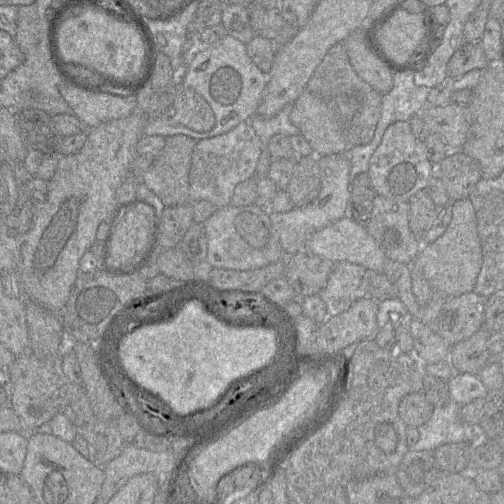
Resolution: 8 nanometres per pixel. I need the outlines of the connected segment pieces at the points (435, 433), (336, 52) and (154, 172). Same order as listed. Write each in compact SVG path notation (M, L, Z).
M450 401L443 407L434 407L431 418L418 427L419 439L410 450L434 451L447 443L466 442L479 446L487 439L478 425L465 423L461 419L461 405Z
M343 43L332 46L310 77L306 90L328 103L341 122L348 147L371 142L380 119L382 94L361 79L353 69Z
M185 135L165 137L162 151L153 159L141 180L165 207L189 201L189 171L194 147L199 140Z

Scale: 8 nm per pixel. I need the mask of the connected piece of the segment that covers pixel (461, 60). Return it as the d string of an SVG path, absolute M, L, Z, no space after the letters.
M479 42L464 43L447 64L448 81L455 80L473 69L484 70L490 63Z

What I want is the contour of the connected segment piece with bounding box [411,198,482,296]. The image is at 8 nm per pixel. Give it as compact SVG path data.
M469 198L454 201L447 229L435 242L422 246L411 268L422 273L435 292L460 296L474 290L481 266L482 249L474 207Z

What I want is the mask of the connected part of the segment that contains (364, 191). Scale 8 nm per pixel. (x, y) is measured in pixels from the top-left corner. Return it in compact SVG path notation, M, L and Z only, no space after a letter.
M361 173L350 183L348 215L357 223L366 226L370 220L373 199L376 196L367 173Z

